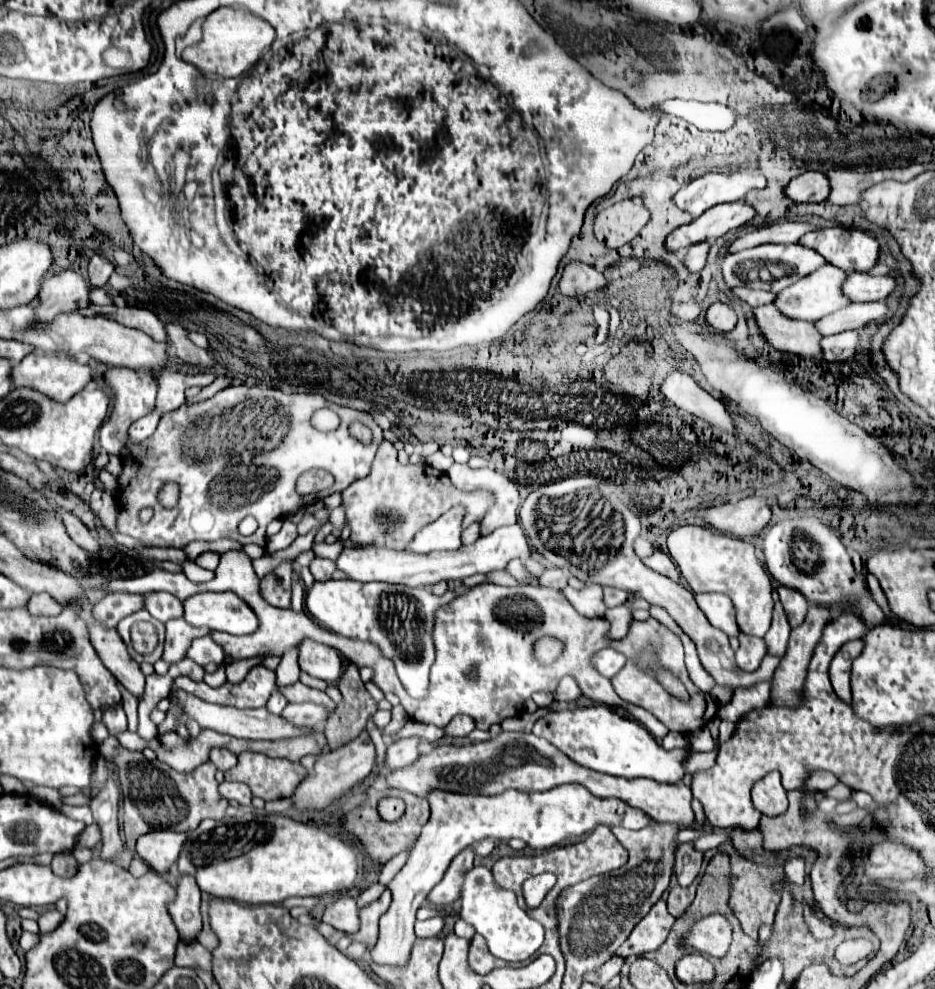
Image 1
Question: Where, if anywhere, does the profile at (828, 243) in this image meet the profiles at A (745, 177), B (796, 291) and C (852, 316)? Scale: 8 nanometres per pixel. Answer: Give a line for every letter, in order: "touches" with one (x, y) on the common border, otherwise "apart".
A: apart
B: touches (839, 267)
C: apart

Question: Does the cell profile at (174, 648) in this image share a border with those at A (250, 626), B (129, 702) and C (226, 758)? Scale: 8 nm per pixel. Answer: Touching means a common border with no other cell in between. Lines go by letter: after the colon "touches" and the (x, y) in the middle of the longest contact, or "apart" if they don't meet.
A: touches (195, 625)
B: apart
C: apart

